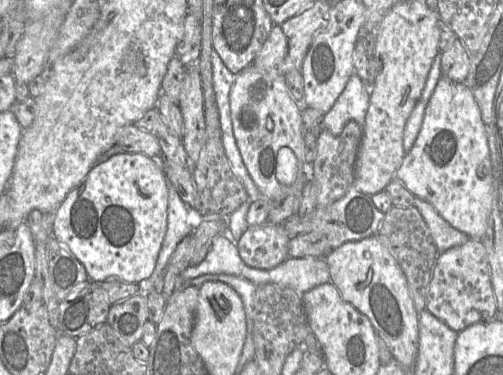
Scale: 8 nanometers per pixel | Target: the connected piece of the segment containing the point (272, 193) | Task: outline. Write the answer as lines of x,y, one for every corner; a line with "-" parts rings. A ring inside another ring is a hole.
250,65
236,75
230,92
230,112
234,136
243,162
262,197
266,197
269,200
276,200
289,195
289,193
300,193
299,190
303,189
306,184
304,179
305,149
302,106
290,96
285,83
285,76
273,70
266,70
255,65
-
282,147
290,148
297,159
297,175
292,184
281,184
275,175
276,155

